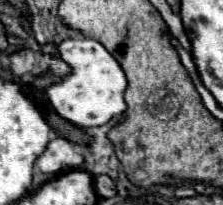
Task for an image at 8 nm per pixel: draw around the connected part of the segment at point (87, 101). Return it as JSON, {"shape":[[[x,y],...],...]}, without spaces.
{"shape":[[[91,37],[67,39],[65,43],[59,45],[59,53],[71,65],[73,73],[69,77],[63,77],[49,89],[45,89],[45,95],[63,119],[87,129],[93,125],[105,125],[109,119],[121,115],[127,109],[125,73],[117,63],[117,59],[99,41]]]}

